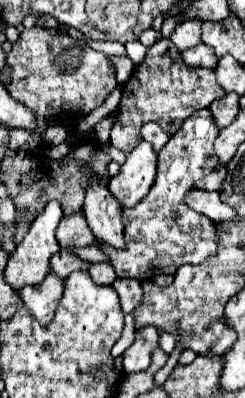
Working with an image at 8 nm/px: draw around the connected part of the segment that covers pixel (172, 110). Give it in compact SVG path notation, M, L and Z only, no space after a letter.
M163 38L147 50L145 60L135 66L131 78L123 86L123 98L119 102L121 114L111 128L109 142L123 152L131 152L141 142L139 130L145 122L157 122L165 132L175 134L185 118L201 108L209 108L211 102L223 96L225 92L219 90L213 70L187 66L175 44L169 38Z

